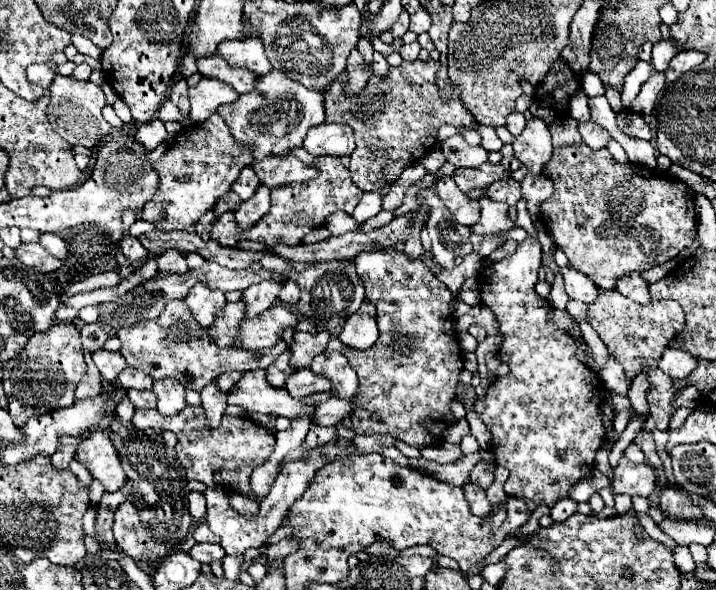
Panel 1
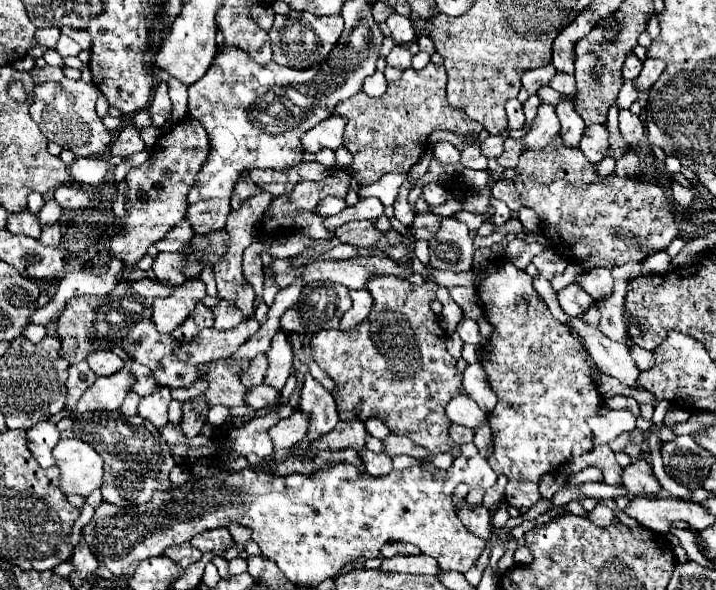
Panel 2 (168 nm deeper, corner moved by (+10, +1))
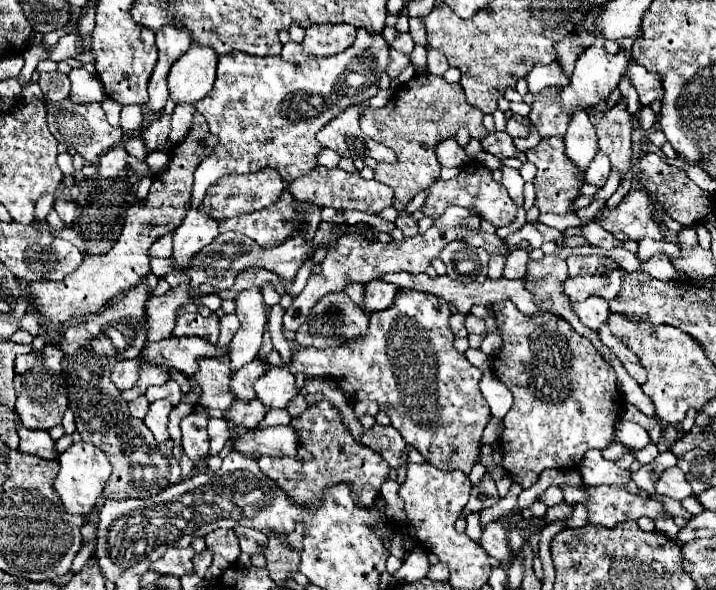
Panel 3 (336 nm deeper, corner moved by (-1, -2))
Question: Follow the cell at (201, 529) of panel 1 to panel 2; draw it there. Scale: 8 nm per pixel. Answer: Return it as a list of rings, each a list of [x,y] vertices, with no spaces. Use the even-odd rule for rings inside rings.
[[[219,527],[219,529],[211,529],[211,531],[203,531],[195,535],[191,539],[191,545],[197,547],[201,553],[213,551],[217,555],[223,555],[233,545],[233,537],[227,527]]]

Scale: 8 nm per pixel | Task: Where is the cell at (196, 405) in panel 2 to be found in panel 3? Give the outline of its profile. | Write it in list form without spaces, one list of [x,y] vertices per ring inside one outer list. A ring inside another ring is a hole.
[[[198,406],[180,424],[180,428],[182,428],[182,448],[186,450],[186,454],[192,462],[196,462],[204,454],[208,454],[208,446],[210,446],[210,438],[206,434],[208,420],[210,420],[208,412],[202,406]]]

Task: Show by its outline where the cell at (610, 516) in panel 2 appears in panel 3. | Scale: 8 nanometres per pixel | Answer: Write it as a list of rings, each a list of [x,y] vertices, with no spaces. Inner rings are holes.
[[[581,503],[576,504],[572,515],[566,520],[566,526],[568,528],[580,528],[588,524],[588,511],[586,507]]]

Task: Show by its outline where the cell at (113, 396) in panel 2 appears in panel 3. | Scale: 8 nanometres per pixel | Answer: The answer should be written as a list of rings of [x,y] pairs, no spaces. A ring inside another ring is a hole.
[[[142,366],[142,368],[140,368],[140,378],[138,378],[138,382],[134,384],[134,388],[122,390],[120,396],[122,396],[124,402],[130,402],[130,400],[142,396],[148,386],[164,384],[168,378],[170,378],[168,372],[166,372],[164,368],[160,368],[160,366]]]

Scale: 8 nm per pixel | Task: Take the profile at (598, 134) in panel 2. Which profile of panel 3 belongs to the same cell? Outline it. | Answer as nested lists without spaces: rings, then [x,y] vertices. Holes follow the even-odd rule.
[[[598,152],[598,154],[594,156],[594,160],[590,162],[588,170],[586,170],[586,182],[602,188],[604,182],[606,182],[606,178],[608,178],[608,174],[610,174],[610,168],[612,168],[612,166],[610,166],[608,154]]]

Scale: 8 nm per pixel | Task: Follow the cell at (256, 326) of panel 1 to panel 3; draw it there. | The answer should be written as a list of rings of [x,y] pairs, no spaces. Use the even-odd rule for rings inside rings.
[[[200,336],[168,338],[164,342],[146,342],[142,356],[156,364],[166,364],[180,370],[186,376],[194,376],[200,358],[216,358],[230,352],[230,346],[218,346]]]

